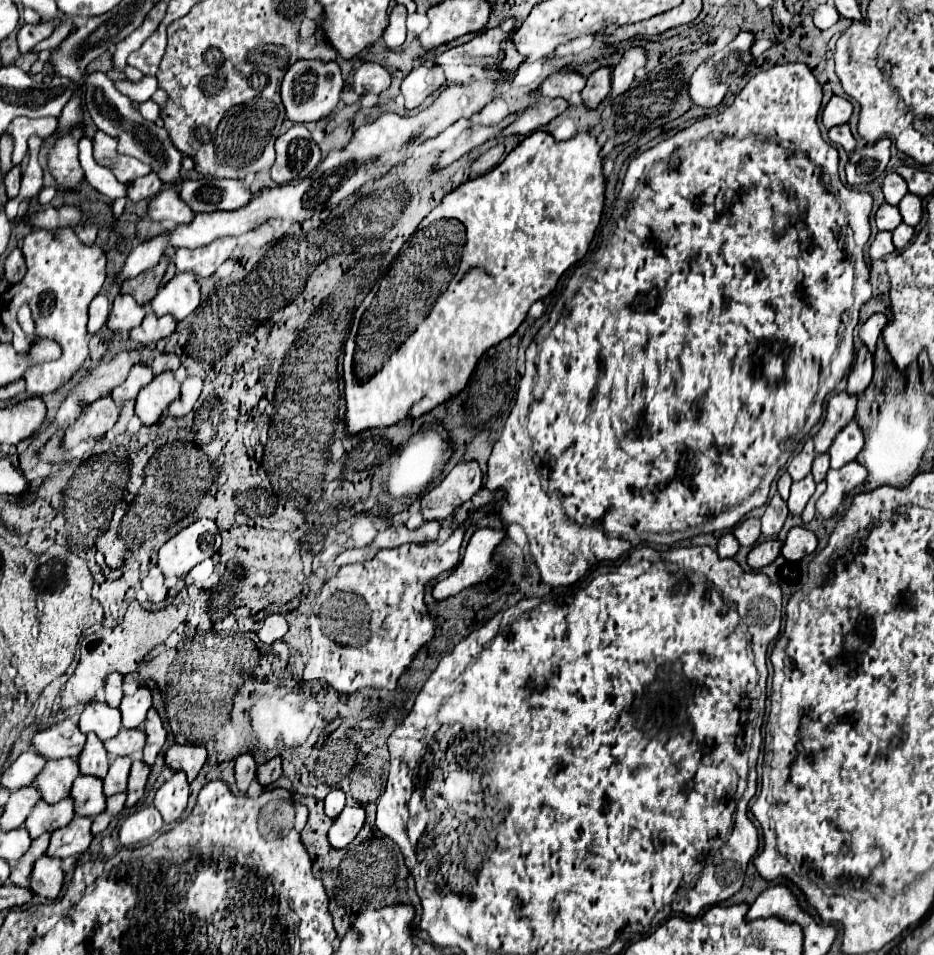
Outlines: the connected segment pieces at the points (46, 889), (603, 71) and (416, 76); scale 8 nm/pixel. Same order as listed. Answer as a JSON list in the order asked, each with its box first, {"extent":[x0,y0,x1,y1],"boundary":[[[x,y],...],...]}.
[{"extent":[29,856,65,900],"boundary":[[[41,856],[35,862],[29,888],[39,896],[55,900],[59,896],[63,884],[65,884],[65,872],[63,872],[61,864],[63,864],[61,858],[45,858],[45,856]]]},{"extent":[581,66,613,108],"boundary":[[[601,66],[587,78],[587,84],[581,92],[581,98],[589,108],[597,108],[597,104],[609,94],[609,90],[611,90],[611,70],[613,70],[613,66]]]},{"extent":[401,66,445,110],"boundary":[[[417,66],[401,84],[401,94],[405,96],[405,108],[415,110],[427,96],[445,84],[443,70],[439,66]]]}]

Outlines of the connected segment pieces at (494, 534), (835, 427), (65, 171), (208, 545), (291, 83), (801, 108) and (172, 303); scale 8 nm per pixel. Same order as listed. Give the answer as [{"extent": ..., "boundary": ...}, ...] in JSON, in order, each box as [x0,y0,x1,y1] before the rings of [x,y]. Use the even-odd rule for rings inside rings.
[{"extent":[433,528,505,600],"boundary":[[[479,528],[469,540],[461,564],[447,578],[439,580],[433,586],[433,596],[437,600],[443,600],[447,596],[461,592],[467,586],[483,582],[487,578],[493,578],[493,576],[503,578],[503,574],[499,574],[497,568],[489,562],[495,546],[503,540],[503,536],[505,536],[505,530]]]},{"extent":[813,392,857,454],"boundary":[[[839,392],[839,394],[829,398],[827,408],[825,408],[825,422],[823,422],[821,430],[813,436],[815,450],[819,454],[827,452],[833,438],[837,436],[837,432],[853,420],[855,408],[857,408],[857,396],[855,394]]]},{"extent":[49,130,83,188],"boundary":[[[83,130],[67,132],[61,138],[57,138],[53,148],[49,150],[51,174],[65,188],[75,188],[83,178],[83,170],[77,158],[77,142],[81,136],[83,136]]]},{"extent":[159,518,221,576],"boundary":[[[201,518],[183,528],[159,550],[159,562],[163,576],[185,576],[193,566],[211,558],[221,546],[221,534],[211,518]]]},{"extent":[281,60,343,122],"boundary":[[[297,60],[285,74],[281,84],[281,98],[287,108],[287,118],[293,122],[317,122],[327,118],[339,104],[343,90],[343,78],[335,60]]]},{"extent":[485,62,873,586],"boundary":[[[801,62],[773,66],[755,74],[725,112],[703,118],[689,128],[679,130],[675,136],[649,148],[629,164],[615,202],[615,230],[611,234],[611,246],[603,246],[593,268],[591,264],[582,265],[569,277],[567,286],[552,308],[561,310],[557,324],[547,336],[539,334],[527,350],[527,370],[519,382],[521,390],[517,394],[515,408],[489,456],[489,478],[485,486],[489,490],[505,492],[499,516],[505,526],[519,524],[525,530],[531,556],[541,572],[543,582],[549,586],[573,584],[591,566],[617,560],[629,550],[627,540],[619,538],[621,534],[631,538],[629,542],[635,546],[643,540],[655,544],[673,544],[695,534],[735,528],[747,512],[768,503],[771,482],[779,468],[785,466],[799,440],[819,422],[825,396],[849,370],[855,358],[853,330],[859,322],[859,310],[871,298],[869,268],[863,258],[863,248],[871,236],[869,214],[873,204],[871,194],[855,192],[839,180],[839,154],[823,140],[817,126],[821,98],[821,84],[807,66]],[[533,444],[543,452],[543,458],[547,458],[547,482],[551,494],[539,488],[539,464],[533,458]]]},{"extent":[149,274,201,320],"boundary":[[[175,274],[165,286],[159,288],[157,296],[149,302],[151,310],[161,314],[171,314],[175,320],[187,318],[201,304],[199,284],[191,274]]]}]

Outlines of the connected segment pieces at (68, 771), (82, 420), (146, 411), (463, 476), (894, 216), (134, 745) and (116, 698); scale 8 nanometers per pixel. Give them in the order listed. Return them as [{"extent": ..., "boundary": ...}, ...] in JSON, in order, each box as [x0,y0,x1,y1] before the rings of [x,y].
[{"extent":[33,758,79,802],"boundary":[[[59,758],[49,760],[43,772],[33,782],[39,788],[41,798],[45,802],[59,802],[71,794],[71,782],[79,776],[79,764],[75,758]]]},{"extent":[61,396,119,450],"boundary":[[[103,396],[95,400],[91,406],[85,406],[79,418],[75,420],[75,424],[71,424],[65,430],[65,436],[61,442],[63,448],[71,450],[83,440],[105,436],[117,422],[117,418],[119,418],[119,408],[111,396]]]},{"extent":[135,372,181,426],"boundary":[[[163,372],[153,378],[143,390],[137,394],[135,414],[143,424],[151,426],[159,420],[159,416],[167,410],[167,406],[179,396],[181,384],[175,380],[173,372]]]},{"extent":[421,460,481,520],"boundary":[[[461,460],[441,484],[429,490],[421,500],[425,520],[445,520],[455,508],[481,490],[481,470],[475,460]]]},{"extent":[875,204,903,232],"boundary":[[[881,204],[881,208],[875,214],[875,222],[877,222],[879,230],[889,230],[891,232],[891,230],[895,230],[903,222],[903,218],[901,218],[897,206]]]},{"extent":[103,728,147,760],"boundary":[[[135,728],[135,730],[121,730],[115,738],[109,738],[103,744],[111,756],[131,756],[133,760],[137,760],[139,754],[143,754],[145,740],[147,738],[143,734],[143,728]]]},{"extent":[105,674,123,708],"boundary":[[[109,674],[105,692],[107,692],[107,704],[117,708],[119,702],[123,700],[123,674]]]}]

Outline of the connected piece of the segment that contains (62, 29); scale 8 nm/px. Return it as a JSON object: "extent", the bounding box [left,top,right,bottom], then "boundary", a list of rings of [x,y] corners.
{"extent":[30,19,75,54],"boundary":[[[66,19],[53,31],[49,38],[35,45],[30,53],[39,54],[43,50],[57,47],[70,34],[73,26],[75,26],[74,22],[71,19]]]}

